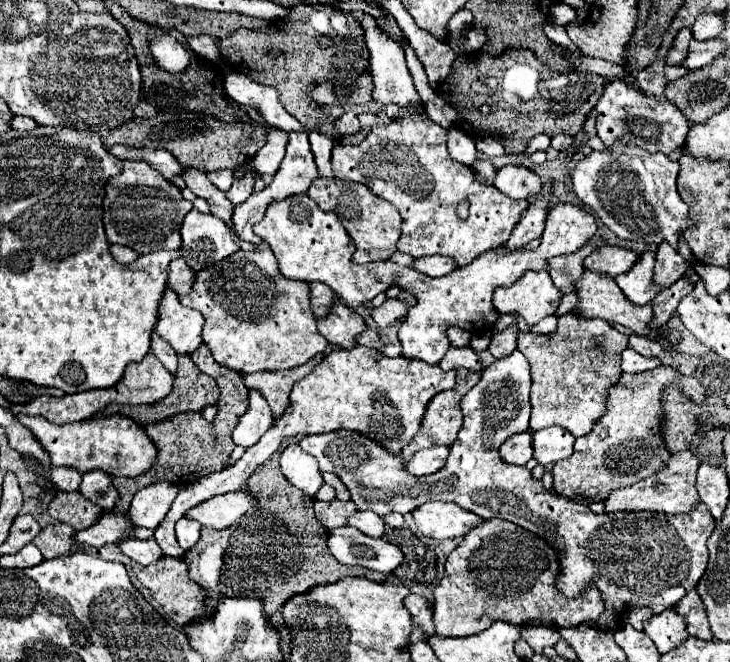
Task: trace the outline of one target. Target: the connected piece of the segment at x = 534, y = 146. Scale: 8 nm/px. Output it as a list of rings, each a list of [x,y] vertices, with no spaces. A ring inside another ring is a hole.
[[[539,134],[539,136],[531,138],[531,142],[529,142],[529,144],[527,144],[527,148],[525,148],[525,154],[527,154],[527,156],[531,156],[533,152],[547,150],[547,148],[549,148],[549,144],[551,144],[551,138],[549,138],[549,136],[545,136],[545,134]]]

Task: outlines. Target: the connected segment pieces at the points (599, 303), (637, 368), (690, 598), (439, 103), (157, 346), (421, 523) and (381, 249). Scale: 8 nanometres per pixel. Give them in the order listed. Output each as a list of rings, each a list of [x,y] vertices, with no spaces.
[[[583,270],[583,276],[575,282],[573,286],[579,302],[575,306],[575,314],[579,318],[601,318],[601,320],[607,320],[609,324],[621,324],[621,326],[627,326],[631,328],[635,334],[639,336],[653,336],[659,340],[659,336],[647,332],[649,330],[649,322],[653,320],[653,308],[651,304],[645,304],[645,306],[633,306],[625,294],[621,294],[619,286],[615,284],[615,280],[611,276],[601,276],[601,274],[595,274],[591,270]]]
[[[627,348],[623,354],[621,354],[621,370],[627,372],[627,374],[639,374],[639,372],[647,372],[647,370],[653,370],[661,366],[661,360],[659,358],[645,358],[641,354],[637,354],[635,350]]]
[[[691,590],[685,598],[681,598],[673,606],[673,610],[685,618],[687,634],[691,634],[695,638],[701,638],[701,640],[713,640],[703,602],[701,602],[701,598],[699,598],[699,594],[695,590]]]
[[[406,41],[405,56],[407,67],[412,75],[427,116],[445,129],[449,129],[456,120],[456,111],[449,103],[434,91],[429,83],[422,64],[417,60],[415,51]]]
[[[153,332],[153,338],[151,338],[151,352],[175,376],[175,372],[177,372],[177,354],[175,354],[175,350],[167,342],[161,342],[161,338],[157,338],[155,332]]]
[[[427,502],[413,512],[419,530],[435,540],[459,538],[477,528],[483,520],[455,502]]]
[[[317,178],[307,194],[317,202],[321,210],[335,212],[343,228],[349,232],[349,236],[355,238],[357,246],[353,254],[355,264],[389,260],[397,252],[397,240],[401,234],[401,216],[393,204],[377,198],[365,184],[345,182],[339,178]]]

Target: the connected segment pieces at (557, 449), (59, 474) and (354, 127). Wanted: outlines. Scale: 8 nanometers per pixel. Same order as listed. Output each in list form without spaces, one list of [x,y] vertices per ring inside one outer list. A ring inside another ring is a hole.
[[[549,426],[549,428],[537,430],[531,434],[531,438],[533,438],[531,440],[533,458],[543,466],[555,464],[573,454],[575,436],[571,436],[567,430],[561,430],[559,426]]]
[[[51,468],[49,480],[61,492],[77,492],[81,484],[81,474],[69,468]]]
[[[347,110],[345,114],[341,114],[335,122],[335,132],[339,134],[339,138],[345,138],[345,136],[351,136],[355,132],[361,130],[361,124],[359,124],[359,118],[353,110]]]

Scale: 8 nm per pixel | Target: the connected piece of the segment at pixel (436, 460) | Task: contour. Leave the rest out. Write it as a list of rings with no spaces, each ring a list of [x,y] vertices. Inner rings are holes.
[[[433,446],[433,448],[427,448],[427,450],[415,452],[411,456],[411,460],[407,460],[403,466],[413,476],[427,476],[427,474],[433,474],[433,472],[443,468],[447,454],[449,454],[449,448]]]

